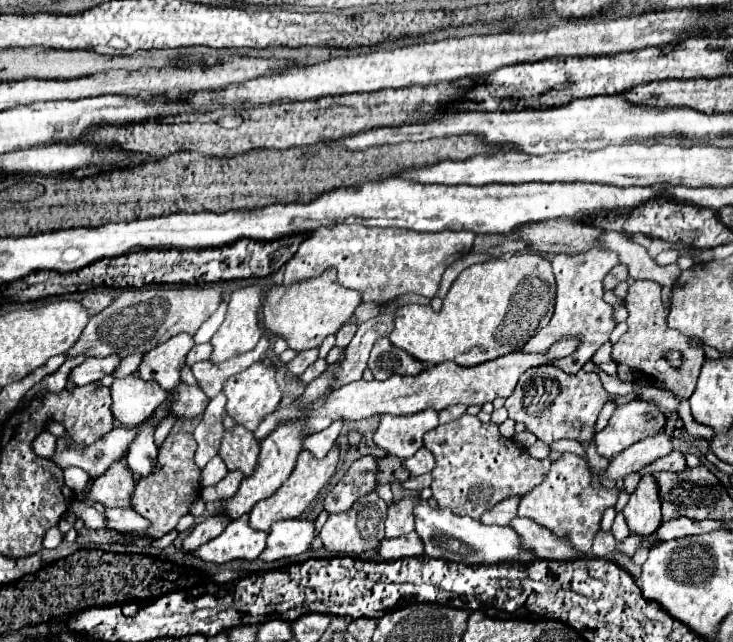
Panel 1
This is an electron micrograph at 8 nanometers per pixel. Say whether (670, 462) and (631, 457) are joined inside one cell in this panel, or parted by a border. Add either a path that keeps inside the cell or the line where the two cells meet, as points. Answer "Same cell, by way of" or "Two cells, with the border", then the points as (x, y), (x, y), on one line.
Two cells, with the border (639, 473), (649, 467), (652, 462), (667, 456), (673, 450)

